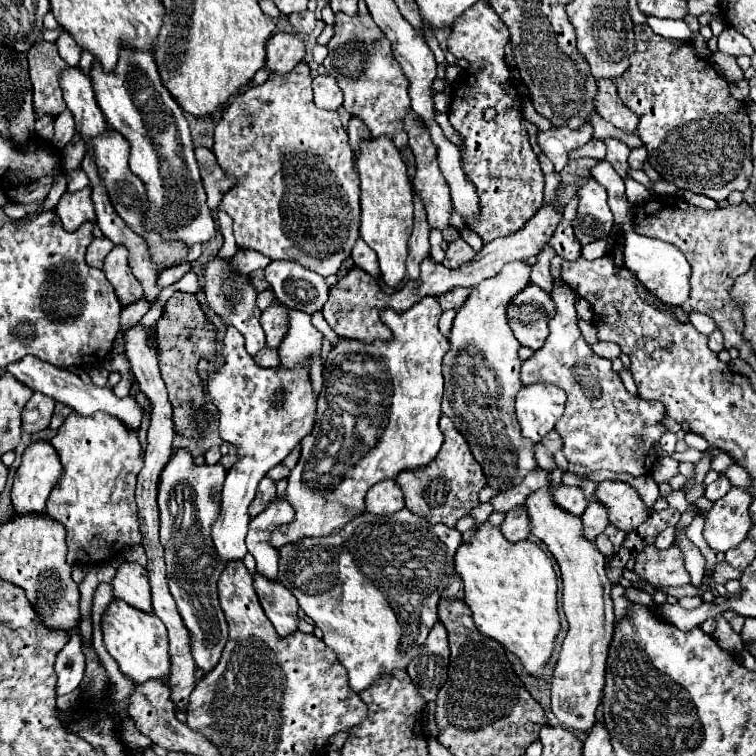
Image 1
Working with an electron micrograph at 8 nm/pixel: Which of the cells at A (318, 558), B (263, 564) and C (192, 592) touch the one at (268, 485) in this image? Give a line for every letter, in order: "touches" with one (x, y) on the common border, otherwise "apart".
A: apart
B: touches (264, 508)
C: apart

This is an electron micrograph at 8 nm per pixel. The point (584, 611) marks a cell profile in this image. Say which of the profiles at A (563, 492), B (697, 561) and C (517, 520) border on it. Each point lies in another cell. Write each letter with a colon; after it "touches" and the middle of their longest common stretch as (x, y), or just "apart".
A: touches (562, 508)
B: apart
C: touches (528, 518)

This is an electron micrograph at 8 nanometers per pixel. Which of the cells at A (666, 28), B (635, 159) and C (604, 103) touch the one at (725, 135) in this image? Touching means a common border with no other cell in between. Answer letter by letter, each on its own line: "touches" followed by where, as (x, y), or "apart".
A: touches (665, 37)
B: touches (647, 152)
C: touches (626, 105)

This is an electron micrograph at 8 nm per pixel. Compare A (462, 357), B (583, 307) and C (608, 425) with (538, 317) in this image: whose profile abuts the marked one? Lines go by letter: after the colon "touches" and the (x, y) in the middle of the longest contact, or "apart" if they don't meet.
A: touches (506, 316)
B: apart
C: touches (548, 322)

